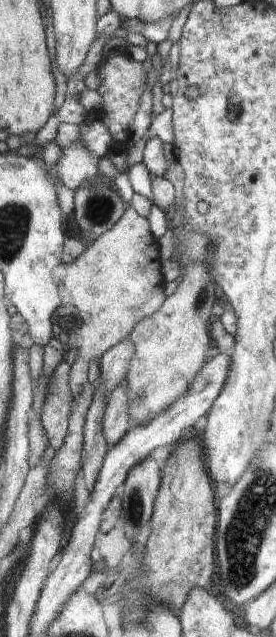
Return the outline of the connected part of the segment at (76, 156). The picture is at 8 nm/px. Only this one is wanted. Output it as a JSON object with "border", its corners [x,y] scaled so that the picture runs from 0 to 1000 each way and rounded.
{"border":[[[286,218],[232,237],[214,253],[214,264],[221,281],[250,295],[283,300],[315,289],[319,281],[359,275],[355,251],[362,248],[326,243]]]}

